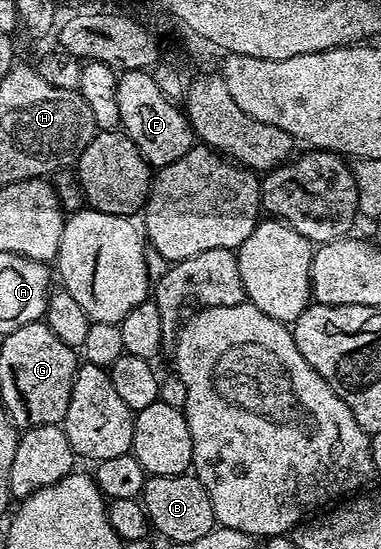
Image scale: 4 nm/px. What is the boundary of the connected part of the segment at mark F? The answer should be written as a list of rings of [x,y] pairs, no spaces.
[[[130,69],[119,74],[118,115],[123,132],[139,147],[149,166],[161,169],[192,150],[194,134],[185,110],[162,93],[151,72]]]

